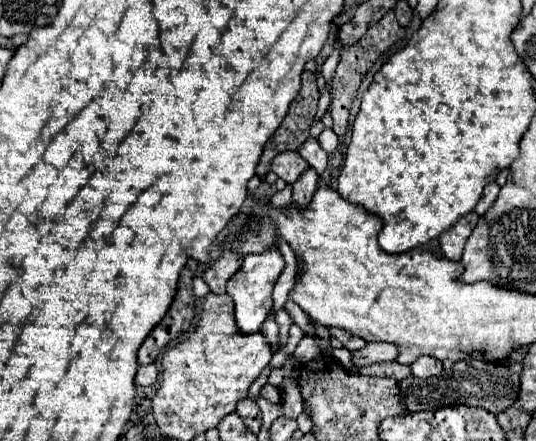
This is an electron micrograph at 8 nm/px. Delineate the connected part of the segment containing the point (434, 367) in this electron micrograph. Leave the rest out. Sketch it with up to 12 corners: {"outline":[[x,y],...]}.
{"outline":[[418,357],[412,375],[420,379],[442,373],[442,363],[432,357]]}

